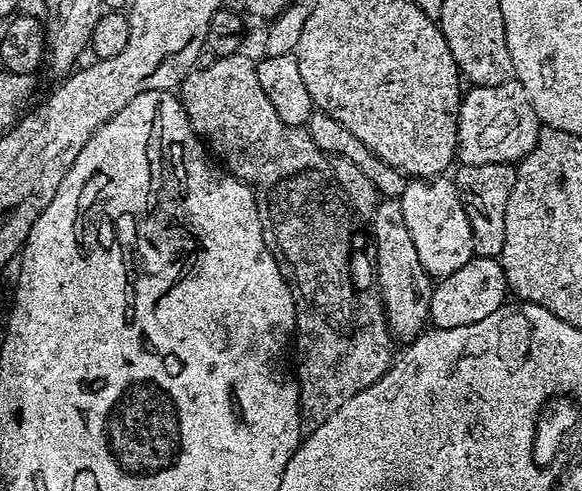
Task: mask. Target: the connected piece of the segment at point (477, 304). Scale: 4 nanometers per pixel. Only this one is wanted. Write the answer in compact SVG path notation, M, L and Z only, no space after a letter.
M473 255L464 266L443 277L433 287L432 297L428 303L428 319L437 328L468 326L480 322L482 318L486 318L486 314L494 314L494 310L503 308L509 292L506 274L499 259Z

